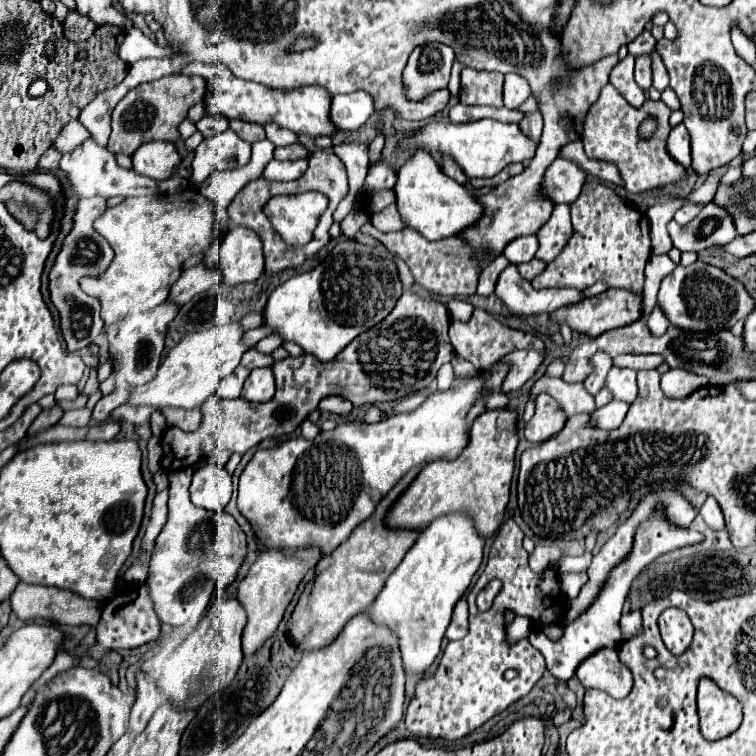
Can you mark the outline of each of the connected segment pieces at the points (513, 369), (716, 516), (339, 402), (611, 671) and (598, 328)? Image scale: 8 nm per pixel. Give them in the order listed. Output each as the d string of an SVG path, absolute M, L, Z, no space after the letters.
M512 351L508 355L504 355L500 361L502 363L510 363L510 373L504 379L504 391L512 393L518 391L538 369L540 365L546 361L548 351Z
M708 497L706 503L700 509L700 515L704 517L704 521L712 527L712 529L724 529L724 517L720 511L720 505L714 497Z
M326 397L324 401L320 401L320 413L336 413L336 415L348 415L352 411L352 405L346 399L340 397Z
M604 649L592 655L592 659L578 667L576 677L586 689L602 689L616 699L624 699L632 689L632 673L618 659L614 649Z
M608 289L602 295L584 299L584 303L576 303L576 307L564 307L564 311L552 313L552 321L558 325L568 323L578 333L598 337L604 331L618 329L618 327L624 327L624 325L630 325L630 323L642 319L642 299L644 299L642 293L634 293L634 291L626 291L626 289Z

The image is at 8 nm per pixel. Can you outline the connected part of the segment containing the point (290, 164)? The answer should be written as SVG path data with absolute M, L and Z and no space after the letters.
M272 159L264 169L264 177L272 179L272 181L292 181L292 179L298 179L306 171L306 165L308 165L308 161L276 161L276 159Z

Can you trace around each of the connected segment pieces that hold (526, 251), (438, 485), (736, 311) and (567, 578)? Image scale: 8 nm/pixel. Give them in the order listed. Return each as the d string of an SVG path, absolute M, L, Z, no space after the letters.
M530 235L530 237L518 237L514 241L510 241L506 245L506 249L502 251L502 255L512 263L512 265L520 265L520 263L526 263L530 261L538 251L538 239L536 235Z
M512 409L482 413L470 429L468 447L456 459L436 459L428 463L414 479L414 483L402 493L398 503L392 505L386 515L386 523L390 527L422 529L440 515L464 511L472 515L480 535L490 537L502 525L504 509L508 505L510 481L514 473L514 453L518 447L516 421L518 413Z
M696 261L690 267L678 265L664 277L658 293L658 305L676 327L684 327L686 331L720 331L732 327L740 319L746 319L754 309L754 299L738 279L718 267Z
M586 572L579 573L563 573L558 575L559 589L562 589L562 593L568 597L568 599L574 599L582 586L587 582L588 576Z

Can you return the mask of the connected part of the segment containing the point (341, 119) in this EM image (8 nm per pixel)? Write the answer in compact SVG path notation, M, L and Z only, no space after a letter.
M364 91L352 95L336 95L330 105L330 121L338 131L356 131L374 113L372 97Z

